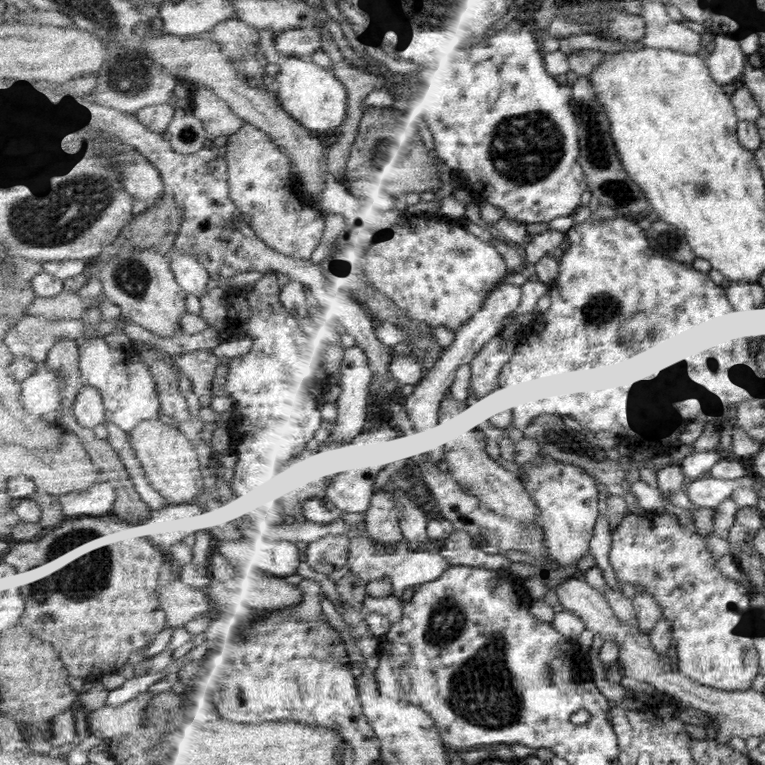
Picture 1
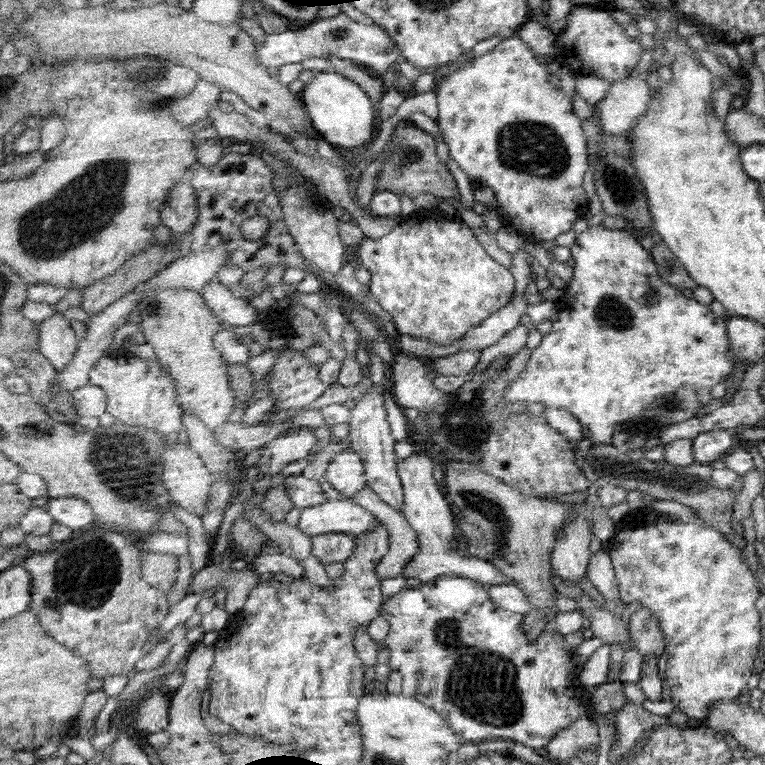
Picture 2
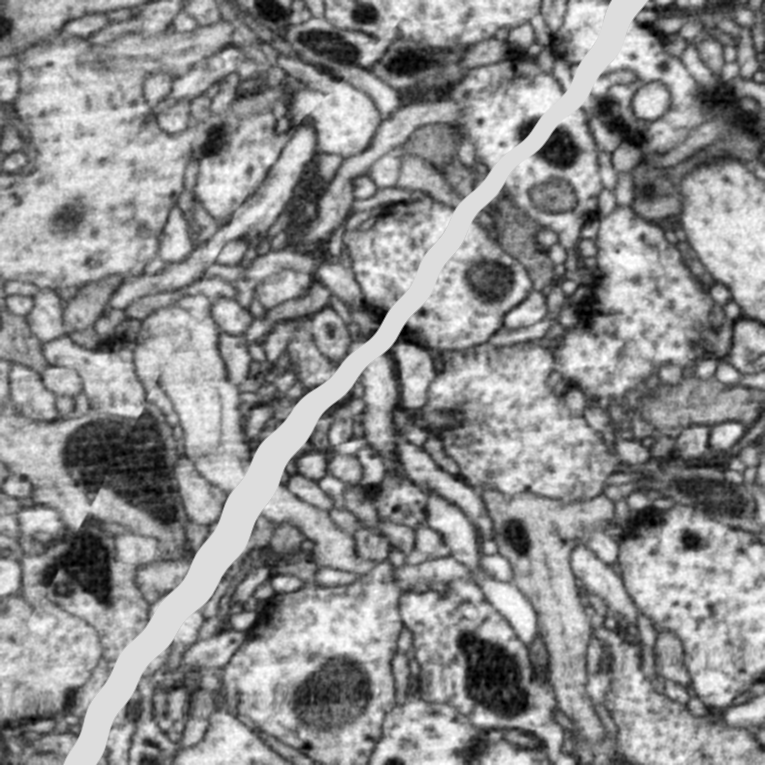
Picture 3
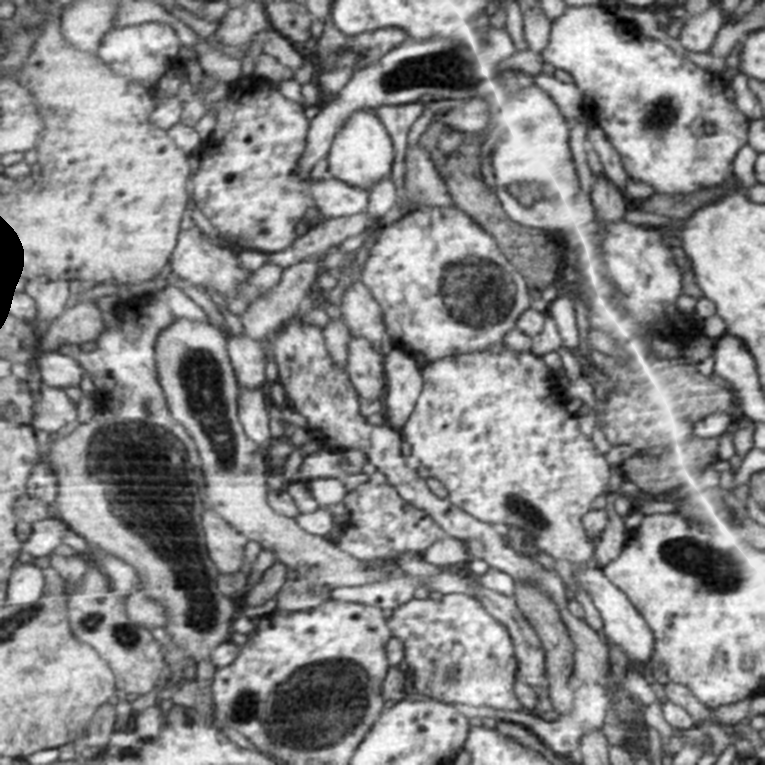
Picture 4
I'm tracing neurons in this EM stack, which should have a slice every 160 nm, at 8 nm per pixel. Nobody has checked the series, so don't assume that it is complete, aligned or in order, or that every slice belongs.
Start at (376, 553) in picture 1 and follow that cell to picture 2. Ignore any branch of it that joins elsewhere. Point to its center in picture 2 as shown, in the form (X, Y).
(426, 567)

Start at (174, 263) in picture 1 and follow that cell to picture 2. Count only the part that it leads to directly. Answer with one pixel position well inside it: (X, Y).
(232, 310)

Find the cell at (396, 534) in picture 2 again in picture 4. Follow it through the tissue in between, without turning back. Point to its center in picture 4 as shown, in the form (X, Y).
(448, 551)

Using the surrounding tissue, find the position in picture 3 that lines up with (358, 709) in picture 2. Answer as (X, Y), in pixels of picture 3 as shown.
(379, 711)

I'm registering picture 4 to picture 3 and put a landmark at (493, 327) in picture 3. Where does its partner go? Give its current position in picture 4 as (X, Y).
(485, 339)

